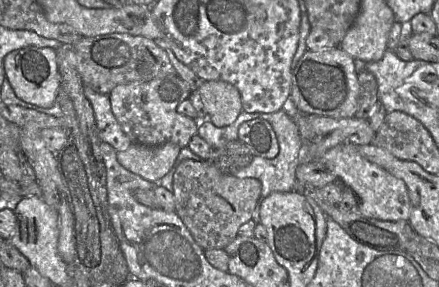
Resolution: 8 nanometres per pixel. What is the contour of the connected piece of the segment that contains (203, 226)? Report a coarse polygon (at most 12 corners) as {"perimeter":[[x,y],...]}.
{"perimeter":[[185,160],[175,212],[205,251],[252,220],[262,185]]}

